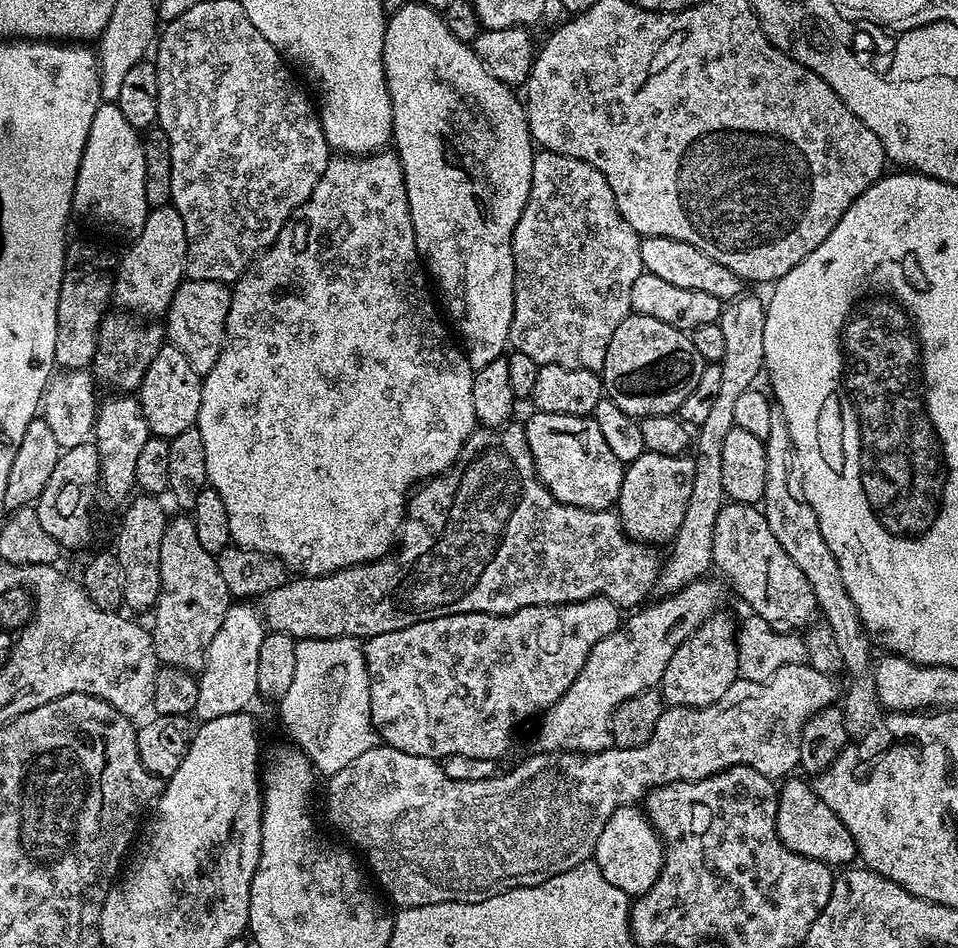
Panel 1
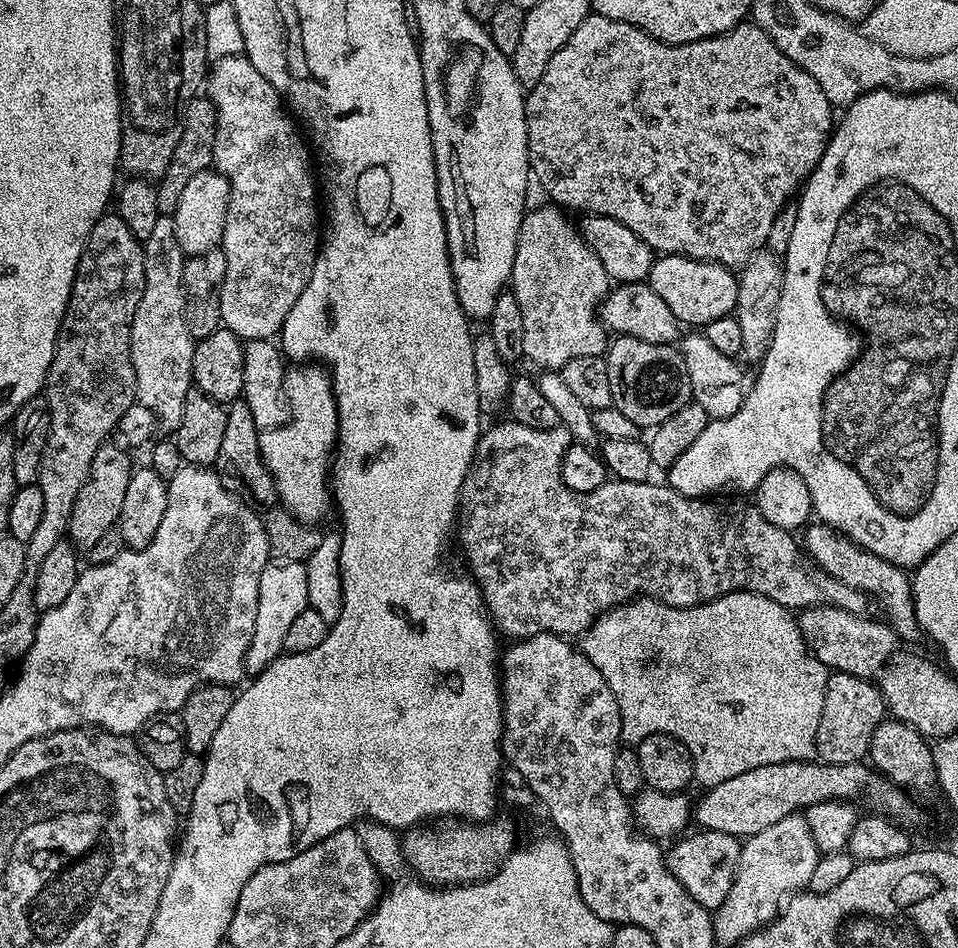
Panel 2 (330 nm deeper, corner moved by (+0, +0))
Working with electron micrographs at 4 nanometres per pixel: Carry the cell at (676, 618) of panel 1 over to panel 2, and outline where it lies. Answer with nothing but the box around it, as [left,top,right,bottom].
[798,604,898,680]

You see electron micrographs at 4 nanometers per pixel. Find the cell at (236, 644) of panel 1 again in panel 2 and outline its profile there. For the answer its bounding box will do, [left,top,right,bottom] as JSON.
[244,560,308,674]

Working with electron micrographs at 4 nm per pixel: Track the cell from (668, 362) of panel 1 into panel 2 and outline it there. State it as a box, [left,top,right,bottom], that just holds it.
[606,335,692,429]

